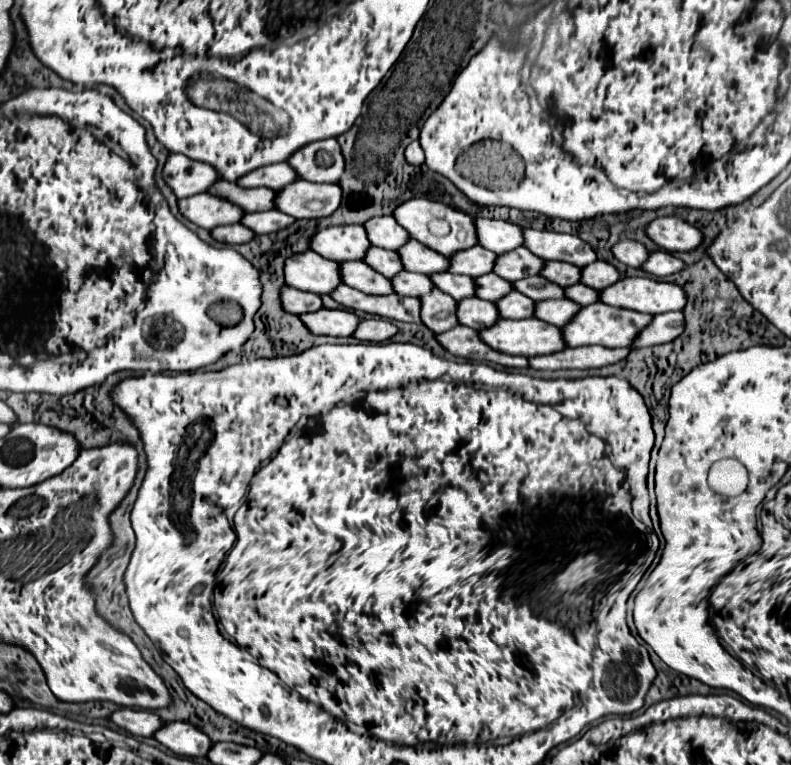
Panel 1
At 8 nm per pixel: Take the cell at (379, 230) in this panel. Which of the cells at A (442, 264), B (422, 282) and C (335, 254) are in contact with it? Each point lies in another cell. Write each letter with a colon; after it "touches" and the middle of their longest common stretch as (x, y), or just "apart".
A: touches (402, 244)
B: apart
C: touches (366, 234)

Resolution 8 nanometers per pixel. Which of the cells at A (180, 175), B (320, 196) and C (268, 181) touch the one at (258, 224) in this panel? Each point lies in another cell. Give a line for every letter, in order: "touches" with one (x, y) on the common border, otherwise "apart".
A: apart
B: touches (285, 212)
C: apart

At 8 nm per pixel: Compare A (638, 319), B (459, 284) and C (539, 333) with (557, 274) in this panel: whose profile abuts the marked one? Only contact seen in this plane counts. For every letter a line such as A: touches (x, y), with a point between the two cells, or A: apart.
A: apart
B: apart
C: apart

